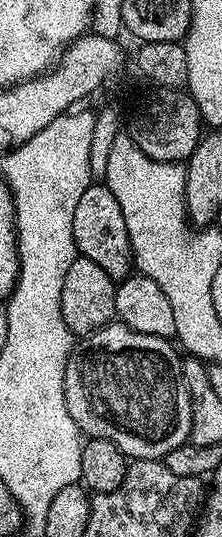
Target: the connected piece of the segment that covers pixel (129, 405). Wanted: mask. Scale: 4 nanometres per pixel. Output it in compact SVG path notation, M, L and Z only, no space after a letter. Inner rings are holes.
M121 322L106 324L90 336L81 337L75 343L74 351L71 352L68 358L66 363L66 409L68 414L78 423L79 429L87 437L96 440L107 440L116 446L120 446L120 450L128 458L133 458L134 460L162 460L172 450L176 450L176 446L187 443L190 438L190 395L184 386L182 362L183 357L180 355L179 349L170 340L162 340L158 336L140 334Z

